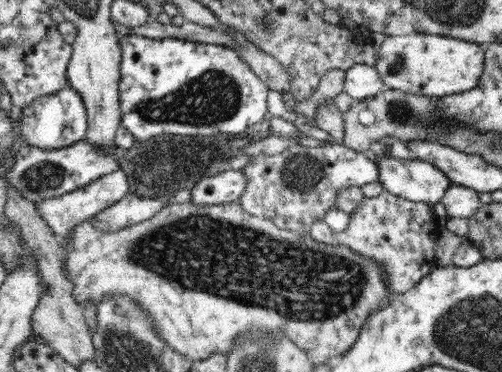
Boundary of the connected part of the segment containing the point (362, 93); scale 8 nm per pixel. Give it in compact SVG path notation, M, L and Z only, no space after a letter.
M356 64L345 71L344 91L355 100L365 100L386 89L375 66Z

